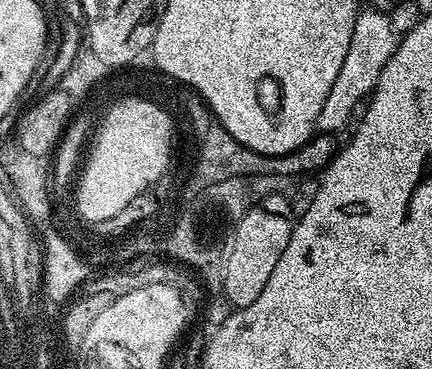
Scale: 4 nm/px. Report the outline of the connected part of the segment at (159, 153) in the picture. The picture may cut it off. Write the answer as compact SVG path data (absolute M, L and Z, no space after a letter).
M120 97L104 122L101 142L91 142L94 145L92 162L87 166L84 179L74 187L74 207L83 209L89 218L95 220L109 216L116 219L123 216L123 211L151 183L165 178L162 164L164 159L168 159L168 151L171 149L168 119L161 111L155 111L150 103L135 103L131 97Z

